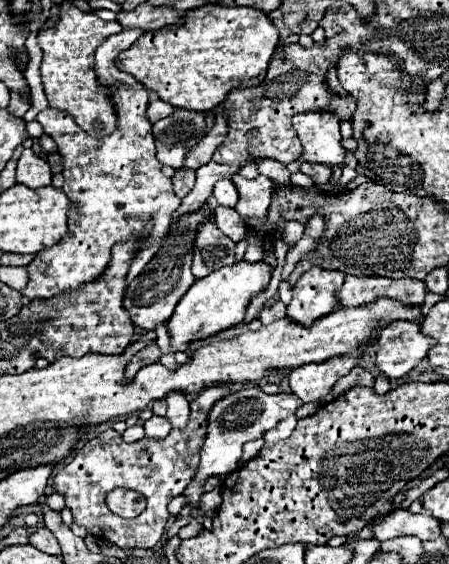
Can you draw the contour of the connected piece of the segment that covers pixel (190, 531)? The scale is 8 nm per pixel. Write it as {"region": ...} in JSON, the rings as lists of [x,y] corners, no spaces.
{"region":[[[199,517],[199,519],[191,521],[189,525],[181,527],[181,531],[179,531],[177,535],[179,535],[179,539],[189,539],[189,537],[195,537],[195,535],[199,533],[199,529],[201,529],[201,527],[203,527],[203,517]]]}

